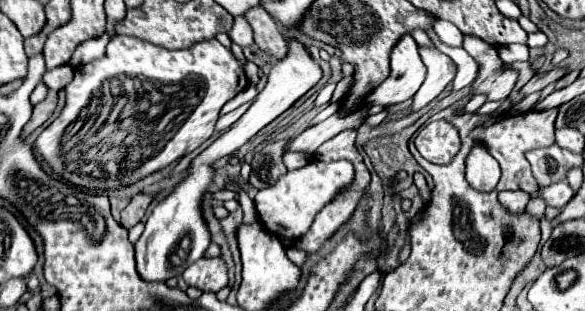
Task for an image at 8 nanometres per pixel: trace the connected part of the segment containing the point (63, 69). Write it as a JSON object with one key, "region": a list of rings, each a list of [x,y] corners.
{"region":[[[60,66],[60,68],[56,70],[56,78],[54,78],[54,80],[50,80],[48,74],[44,74],[44,80],[46,80],[48,88],[52,88],[52,90],[62,90],[62,88],[72,80],[72,74],[74,74],[74,68],[72,68],[72,66]]]}

